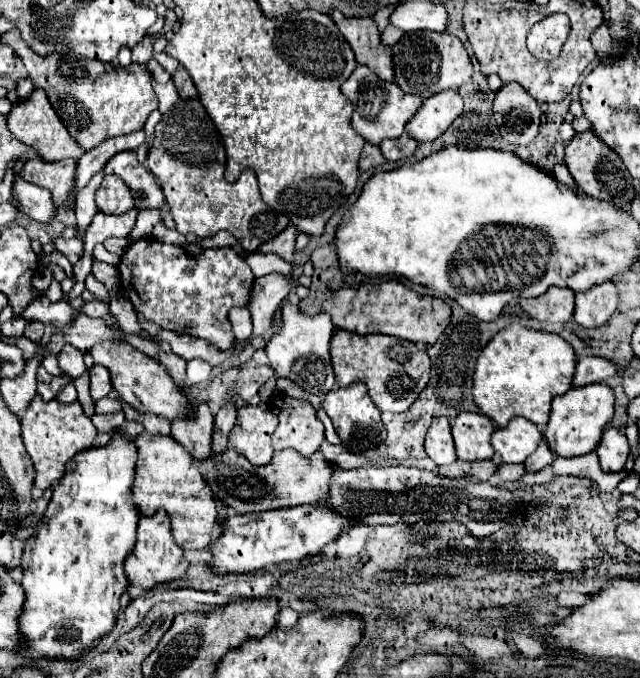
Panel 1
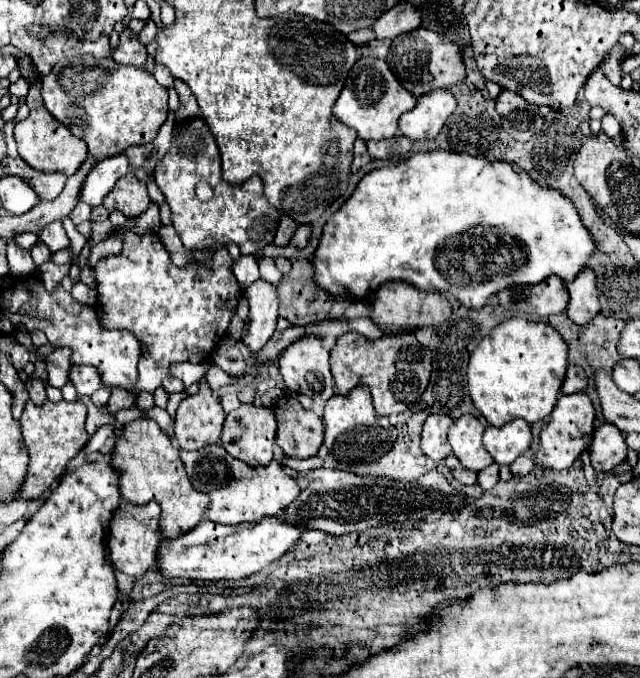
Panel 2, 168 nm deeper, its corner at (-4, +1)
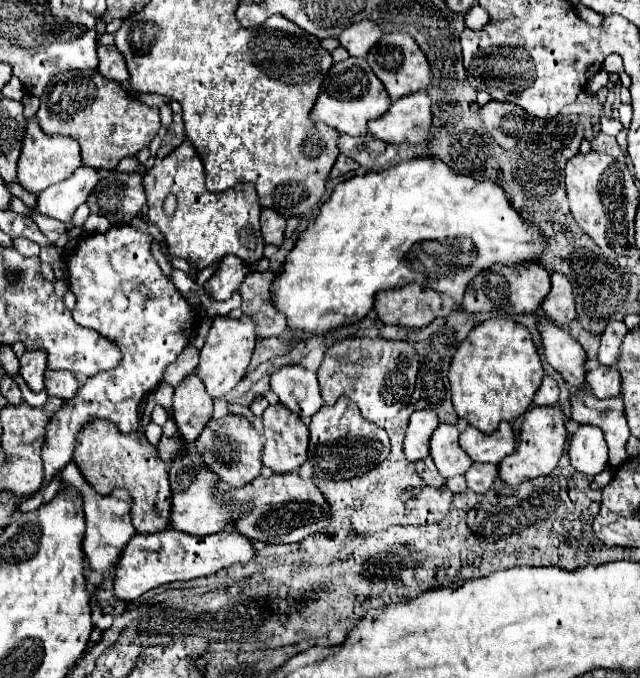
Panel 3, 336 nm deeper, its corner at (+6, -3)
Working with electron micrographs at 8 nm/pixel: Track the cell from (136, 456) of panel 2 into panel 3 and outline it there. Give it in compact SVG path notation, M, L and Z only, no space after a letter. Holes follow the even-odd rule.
M95 418L89 420L75 438L73 460L79 466L85 480L95 488L95 492L105 494L115 488L123 488L131 496L131 522L139 534L159 532L169 528L165 520L169 520L169 480L167 480L167 464L161 464L157 456L157 448L145 438L141 432L121 434L109 420Z

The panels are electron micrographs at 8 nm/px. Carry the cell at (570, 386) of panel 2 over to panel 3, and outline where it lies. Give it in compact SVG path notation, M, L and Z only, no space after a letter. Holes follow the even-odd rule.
M545 376L537 394L533 396L533 406L555 406L557 400L559 400L557 382L551 376Z

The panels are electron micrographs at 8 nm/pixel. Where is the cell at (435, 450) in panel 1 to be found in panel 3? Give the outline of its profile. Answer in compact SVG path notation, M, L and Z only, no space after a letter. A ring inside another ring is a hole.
M415 410L409 418L409 426L405 430L403 452L407 460L415 462L429 456L429 436L439 426L439 418L433 410Z

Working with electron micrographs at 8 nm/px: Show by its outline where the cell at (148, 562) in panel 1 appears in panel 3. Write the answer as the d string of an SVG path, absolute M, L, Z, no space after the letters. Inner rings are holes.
M69 462L61 470L61 484L75 488L83 498L83 512L85 512L85 522L87 522L87 530L83 536L83 552L89 560L89 566L97 572L111 574L117 564L117 556L121 556L121 548L135 536L135 528L129 520L129 494L125 490L115 490L107 496L97 494L87 484L87 480L81 478L81 472L75 462Z

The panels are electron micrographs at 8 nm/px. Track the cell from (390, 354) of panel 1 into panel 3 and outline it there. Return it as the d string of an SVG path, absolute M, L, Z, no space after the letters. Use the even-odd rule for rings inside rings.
M359 338L341 340L327 348L323 362L317 370L317 380L325 406L333 406L339 396L349 396L361 410L361 416L369 422L395 418L401 406L405 406L415 388L419 360L417 352L407 342L387 338Z

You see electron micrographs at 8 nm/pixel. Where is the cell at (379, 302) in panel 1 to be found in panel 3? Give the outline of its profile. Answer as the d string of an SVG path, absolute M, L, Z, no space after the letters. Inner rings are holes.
M405 284L379 292L375 312L383 324L423 328L441 314L441 294L419 284Z

